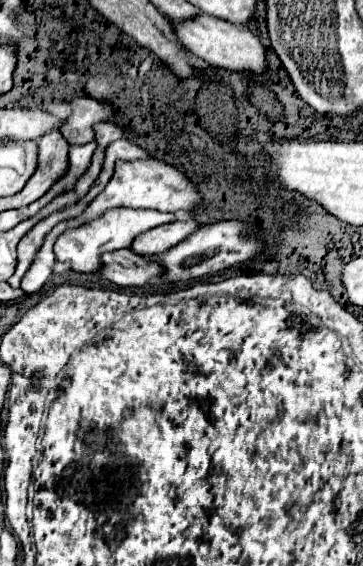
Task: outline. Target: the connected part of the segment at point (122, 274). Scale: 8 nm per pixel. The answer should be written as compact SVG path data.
M114 250L102 254L102 270L98 276L118 284L118 286L144 286L150 280L158 280L162 266L156 262L146 262L144 256L138 256L130 250Z

